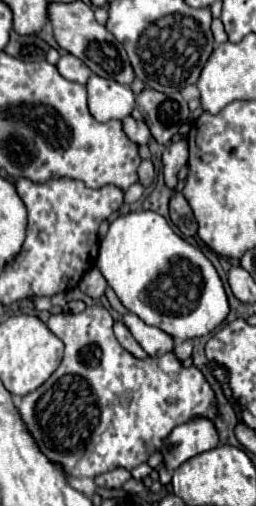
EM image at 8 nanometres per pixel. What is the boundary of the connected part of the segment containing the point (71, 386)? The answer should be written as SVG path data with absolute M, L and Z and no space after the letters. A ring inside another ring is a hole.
M88 306L80 314L52 314L48 328L66 346L62 364L38 390L20 398L18 404L20 418L40 452L68 476L96 478L114 468L132 470L144 464L160 448L164 436L168 436L172 428L192 422L194 418L216 422L220 414L216 394L200 368L186 368L174 352L138 360L118 344L112 326L114 318L104 306Z

